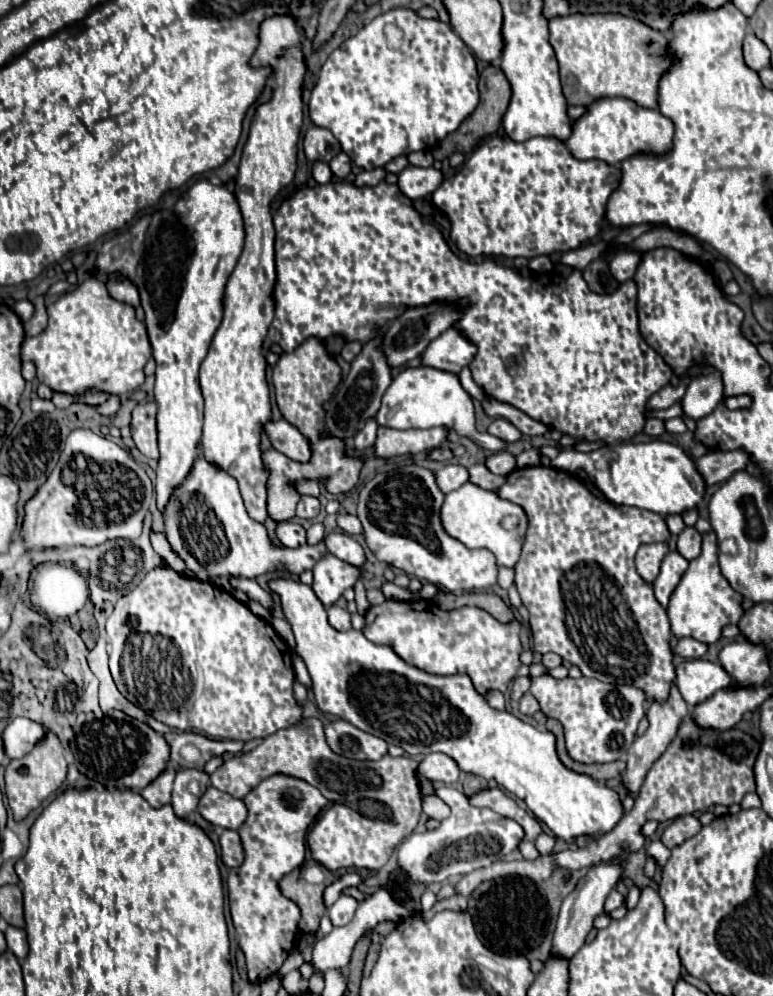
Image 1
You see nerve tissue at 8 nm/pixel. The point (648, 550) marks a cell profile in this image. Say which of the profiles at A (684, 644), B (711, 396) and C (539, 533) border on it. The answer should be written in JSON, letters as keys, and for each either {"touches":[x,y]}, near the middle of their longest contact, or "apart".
{"A":"apart","B":"apart","C":{"touches":[635,561]}}

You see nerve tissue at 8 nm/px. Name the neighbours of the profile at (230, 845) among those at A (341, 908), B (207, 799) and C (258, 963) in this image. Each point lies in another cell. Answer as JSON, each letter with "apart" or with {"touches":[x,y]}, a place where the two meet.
{"A":"apart","B":{"touches":[228,829]},"C":{"touches":[242,850]}}

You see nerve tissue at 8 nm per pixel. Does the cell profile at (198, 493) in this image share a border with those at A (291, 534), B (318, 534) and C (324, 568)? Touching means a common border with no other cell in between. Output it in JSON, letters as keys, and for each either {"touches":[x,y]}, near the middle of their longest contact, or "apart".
{"A":{"touches":[295,547]},"B":{"touches":[315,543]},"C":{"touches":[318,560]}}

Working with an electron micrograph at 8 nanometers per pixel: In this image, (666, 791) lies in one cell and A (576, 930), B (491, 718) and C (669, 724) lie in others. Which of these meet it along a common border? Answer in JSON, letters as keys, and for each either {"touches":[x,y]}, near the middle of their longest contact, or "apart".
{"A":{"touches":[605,861]},"B":{"touches":[611,829]},"C":{"touches":[660,755]}}

